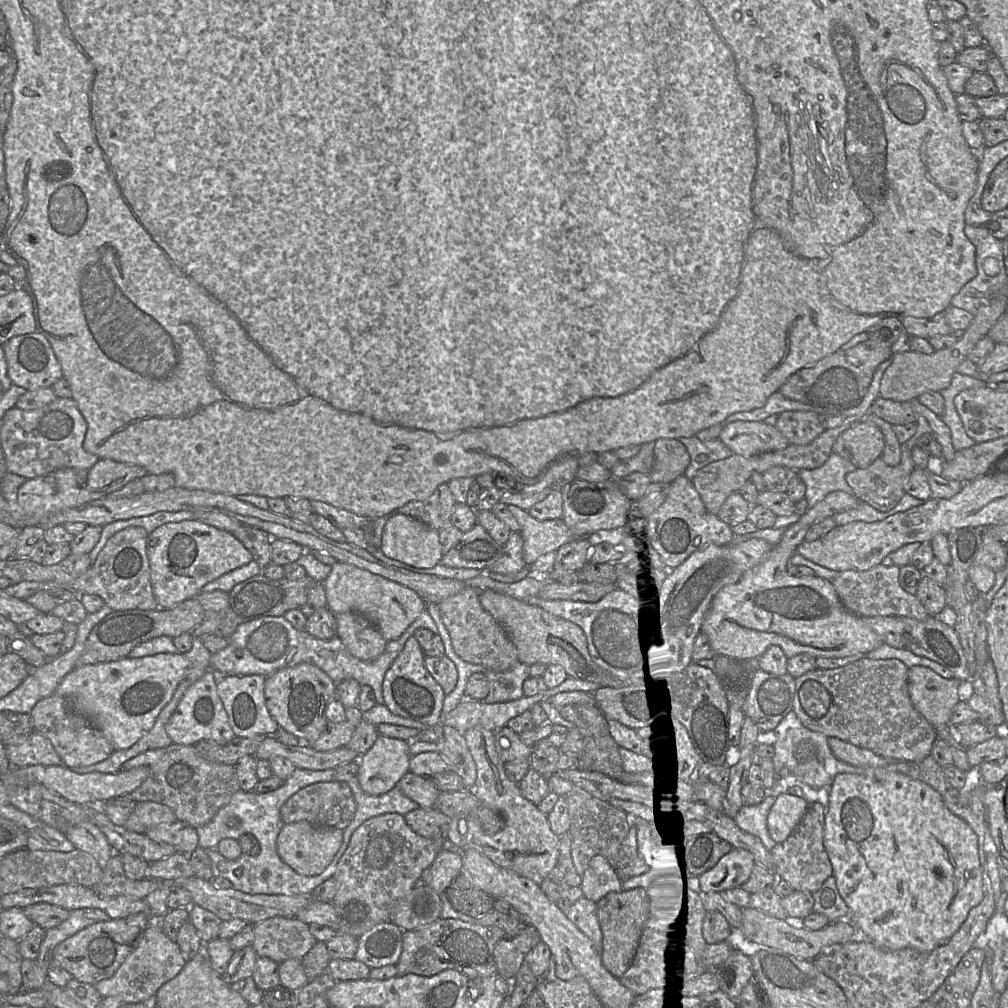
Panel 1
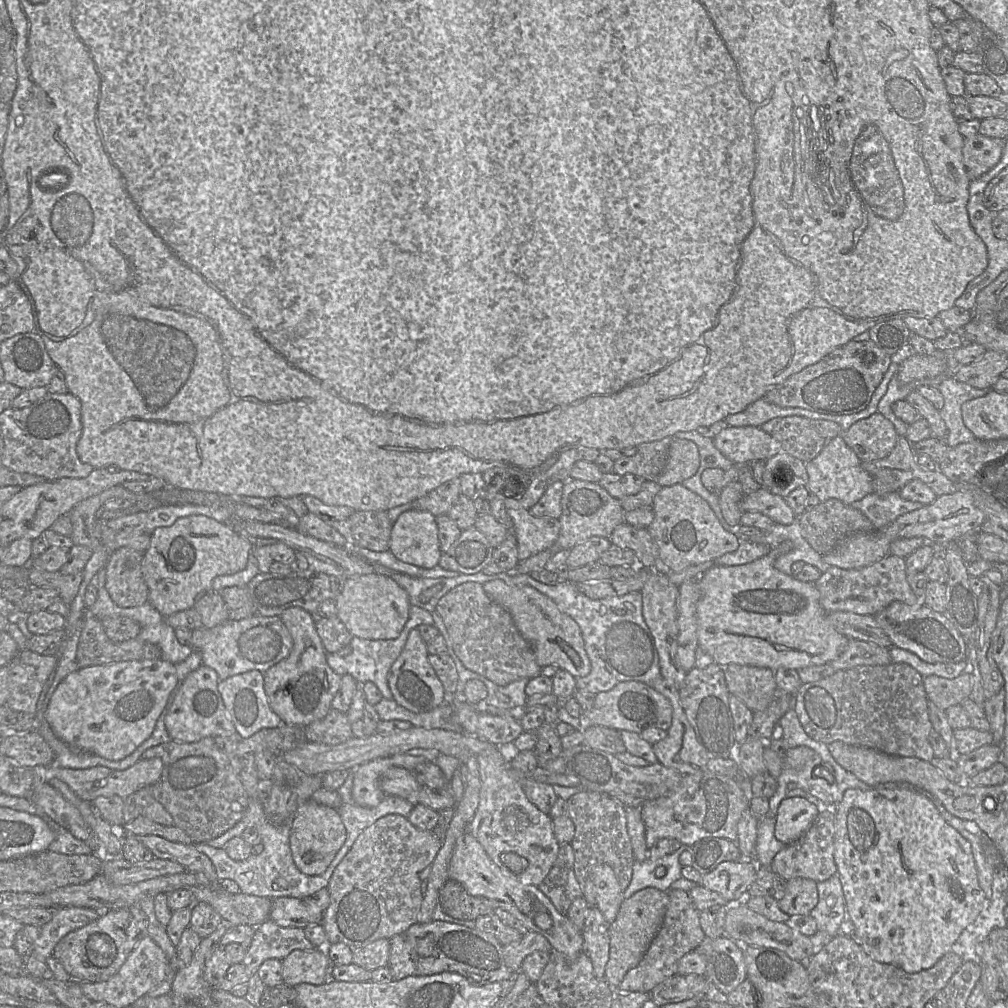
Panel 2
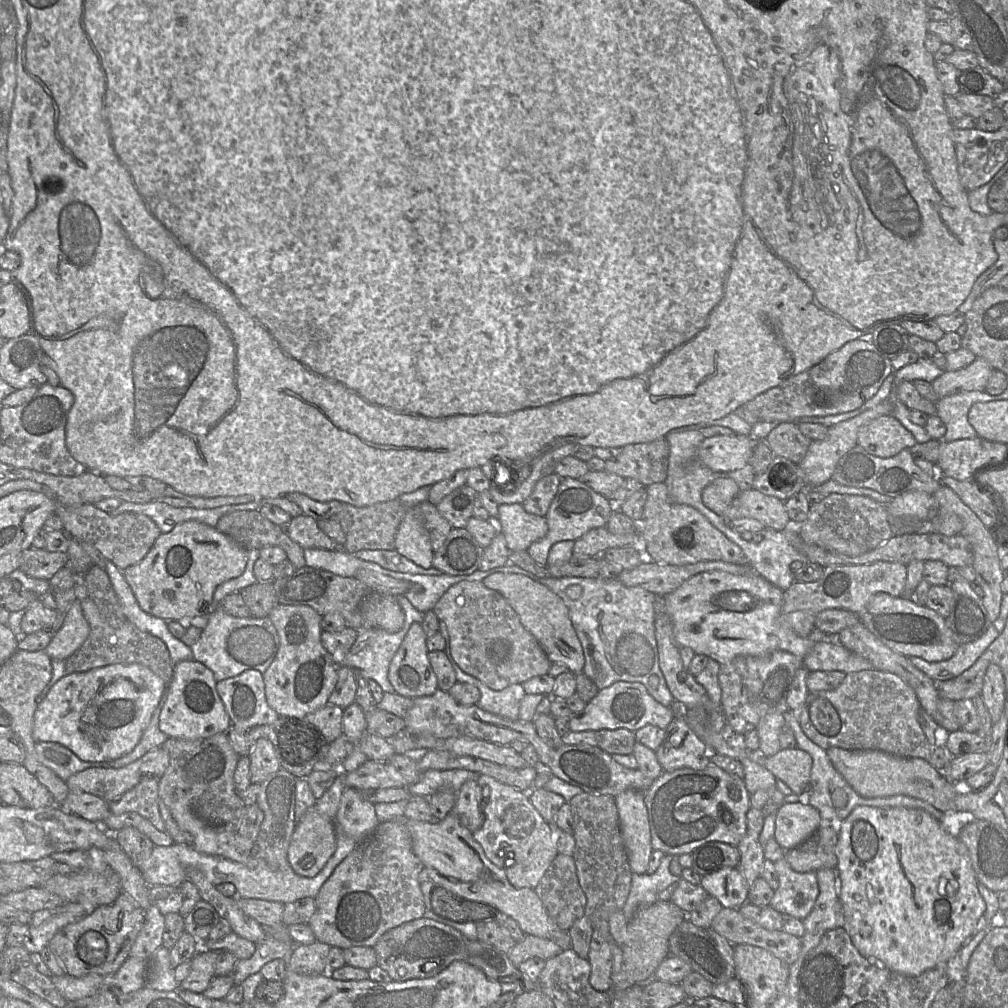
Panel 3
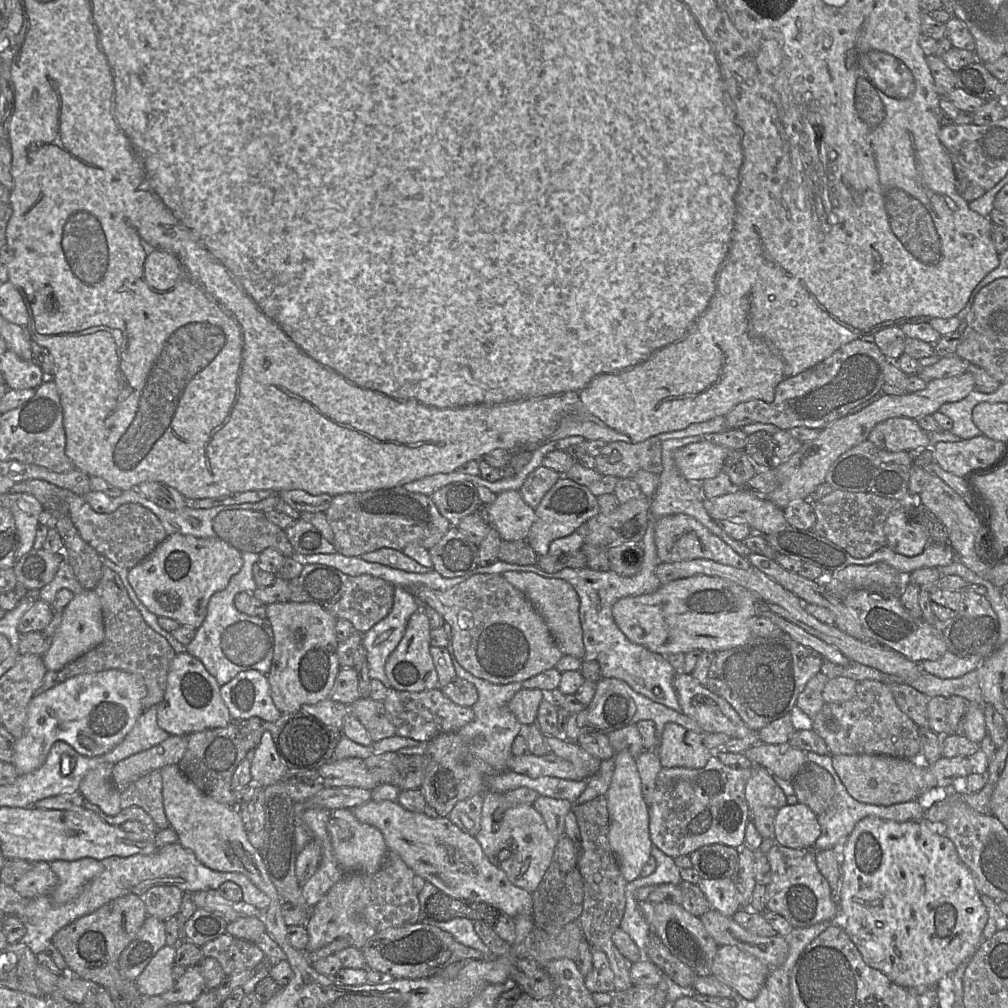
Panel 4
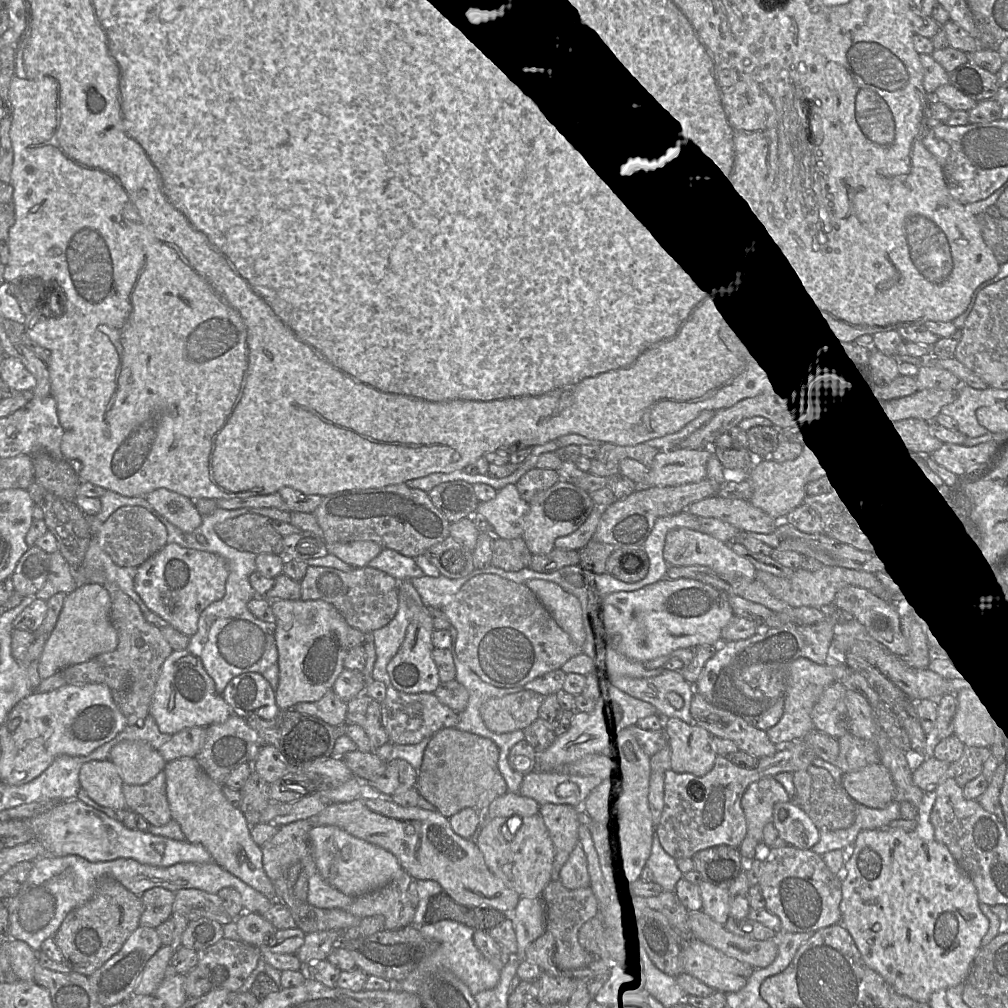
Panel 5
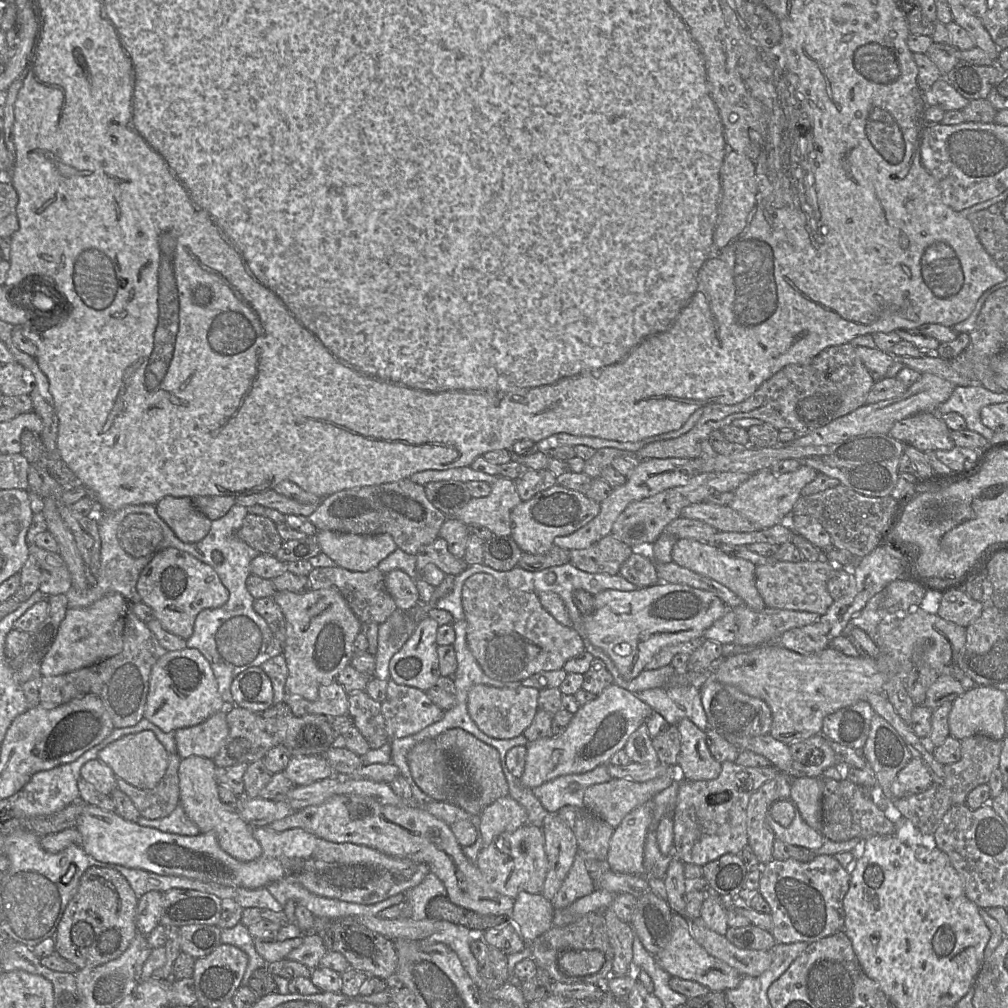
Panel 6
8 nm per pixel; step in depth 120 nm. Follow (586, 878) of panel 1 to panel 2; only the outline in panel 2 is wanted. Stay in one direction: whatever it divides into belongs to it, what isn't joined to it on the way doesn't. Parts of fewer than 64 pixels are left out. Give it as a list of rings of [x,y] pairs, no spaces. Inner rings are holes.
[[[601,864],[593,870],[593,884],[596,890],[596,907],[608,924],[611,924],[623,901],[624,891],[621,890],[613,869]]]

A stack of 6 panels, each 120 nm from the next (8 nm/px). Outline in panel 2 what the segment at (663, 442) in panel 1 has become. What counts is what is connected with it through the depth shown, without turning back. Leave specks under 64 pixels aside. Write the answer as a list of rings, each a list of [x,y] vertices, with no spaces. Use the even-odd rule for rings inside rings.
[[[672,438],[668,460],[663,472],[656,479],[661,487],[681,484],[697,472],[699,453],[696,444],[687,439]]]

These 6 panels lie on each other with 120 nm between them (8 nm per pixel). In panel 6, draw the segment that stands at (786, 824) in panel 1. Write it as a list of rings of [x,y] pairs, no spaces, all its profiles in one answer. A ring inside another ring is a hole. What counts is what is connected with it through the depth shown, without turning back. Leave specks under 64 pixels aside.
[[[771,804],[768,809],[766,817],[775,838],[787,844],[801,846],[812,851],[815,851],[823,846],[825,837],[819,831],[816,831],[807,825],[797,806],[793,805],[795,811],[793,822],[789,827],[783,827],[772,818],[772,805],[773,804]]]

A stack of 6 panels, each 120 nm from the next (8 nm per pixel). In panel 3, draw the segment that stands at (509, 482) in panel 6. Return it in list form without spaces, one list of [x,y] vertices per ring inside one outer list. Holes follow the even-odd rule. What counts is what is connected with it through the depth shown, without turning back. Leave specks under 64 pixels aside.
[[[519,503],[500,504],[497,519],[493,521],[504,535],[510,552],[527,550],[548,532],[546,517],[526,512]]]

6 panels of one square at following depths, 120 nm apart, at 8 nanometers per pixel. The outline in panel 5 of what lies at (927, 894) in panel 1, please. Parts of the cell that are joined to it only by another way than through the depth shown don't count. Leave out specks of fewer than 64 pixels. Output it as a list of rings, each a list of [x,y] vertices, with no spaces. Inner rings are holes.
[[[902,829],[863,830],[852,845],[852,856],[845,862],[844,873],[841,875],[841,923],[852,936],[867,966],[880,974],[897,993],[917,1001],[928,1002],[934,992],[965,981],[970,966],[981,947],[981,940],[989,929],[989,920],[980,910],[978,893],[971,878],[960,868],[947,846],[937,840],[925,841],[914,832]]]

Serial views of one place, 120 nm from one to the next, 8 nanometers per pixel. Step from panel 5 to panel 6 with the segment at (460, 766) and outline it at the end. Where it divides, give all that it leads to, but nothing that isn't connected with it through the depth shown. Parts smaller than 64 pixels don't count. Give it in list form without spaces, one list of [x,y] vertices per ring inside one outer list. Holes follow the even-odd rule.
[[[461,728],[443,732],[437,736],[435,741],[439,748],[450,752],[461,761],[468,783],[480,799],[481,812],[497,799],[509,795],[509,787],[502,771],[500,755],[494,747],[480,741]]]

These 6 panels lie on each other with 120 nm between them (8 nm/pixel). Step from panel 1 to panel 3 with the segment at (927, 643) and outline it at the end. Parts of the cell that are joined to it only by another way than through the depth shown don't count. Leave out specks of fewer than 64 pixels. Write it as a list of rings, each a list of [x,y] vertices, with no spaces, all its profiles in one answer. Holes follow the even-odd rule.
[[[877,593],[858,613],[858,617],[877,639],[894,652],[906,657],[920,657],[928,662],[940,662],[950,659],[959,647],[952,638],[946,619],[926,605],[916,604],[910,598]]]

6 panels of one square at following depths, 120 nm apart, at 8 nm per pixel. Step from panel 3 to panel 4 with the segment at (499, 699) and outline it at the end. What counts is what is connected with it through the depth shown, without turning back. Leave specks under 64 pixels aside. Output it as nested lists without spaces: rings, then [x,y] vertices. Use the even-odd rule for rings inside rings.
[[[448,641],[447,651],[450,656],[456,676],[471,683],[477,693],[478,699],[471,707],[474,717],[473,720],[462,727],[457,733],[469,741],[468,748],[473,757],[484,761],[494,772],[500,773],[507,771],[508,760],[511,756],[511,744],[520,735],[522,726],[508,708],[508,702],[520,691],[521,684],[511,683],[507,685],[493,685],[485,680],[479,679],[464,670],[456,661],[451,641]]]

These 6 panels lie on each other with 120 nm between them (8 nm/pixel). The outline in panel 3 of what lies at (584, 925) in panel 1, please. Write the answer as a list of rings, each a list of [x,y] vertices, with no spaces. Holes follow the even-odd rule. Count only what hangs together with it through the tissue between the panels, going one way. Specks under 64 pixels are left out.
[[[593,930],[588,954],[590,964],[589,984],[600,992],[611,991],[611,945],[598,931]]]

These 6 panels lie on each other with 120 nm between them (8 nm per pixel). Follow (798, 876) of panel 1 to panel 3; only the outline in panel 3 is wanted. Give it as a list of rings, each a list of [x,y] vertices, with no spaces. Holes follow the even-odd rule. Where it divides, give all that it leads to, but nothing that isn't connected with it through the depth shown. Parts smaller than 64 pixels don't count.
[[[820,826],[801,845],[787,851],[785,859],[799,873],[816,872],[820,869],[835,869],[838,864],[836,844],[838,833],[832,826]]]

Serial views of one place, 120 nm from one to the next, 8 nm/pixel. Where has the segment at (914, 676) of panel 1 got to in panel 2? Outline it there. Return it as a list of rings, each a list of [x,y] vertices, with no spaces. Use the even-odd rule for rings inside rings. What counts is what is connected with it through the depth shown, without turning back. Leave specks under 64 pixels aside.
[[[963,672],[952,679],[936,675],[922,677],[928,701],[943,711],[953,705],[961,704],[972,691],[973,677],[969,672]]]

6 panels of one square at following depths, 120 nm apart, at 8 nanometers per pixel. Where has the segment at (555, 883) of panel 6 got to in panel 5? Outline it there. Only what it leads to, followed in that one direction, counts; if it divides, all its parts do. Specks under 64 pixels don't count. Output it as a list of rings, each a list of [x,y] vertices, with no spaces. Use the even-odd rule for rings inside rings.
[[[543,804],[539,807],[544,824],[554,846],[551,880],[558,880],[562,866],[578,844],[579,820],[577,808],[571,805]]]

